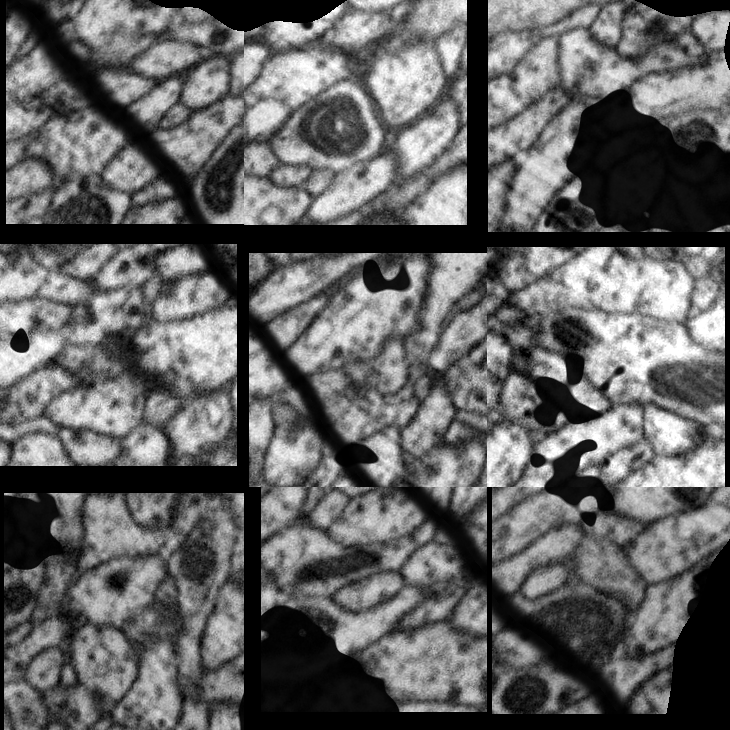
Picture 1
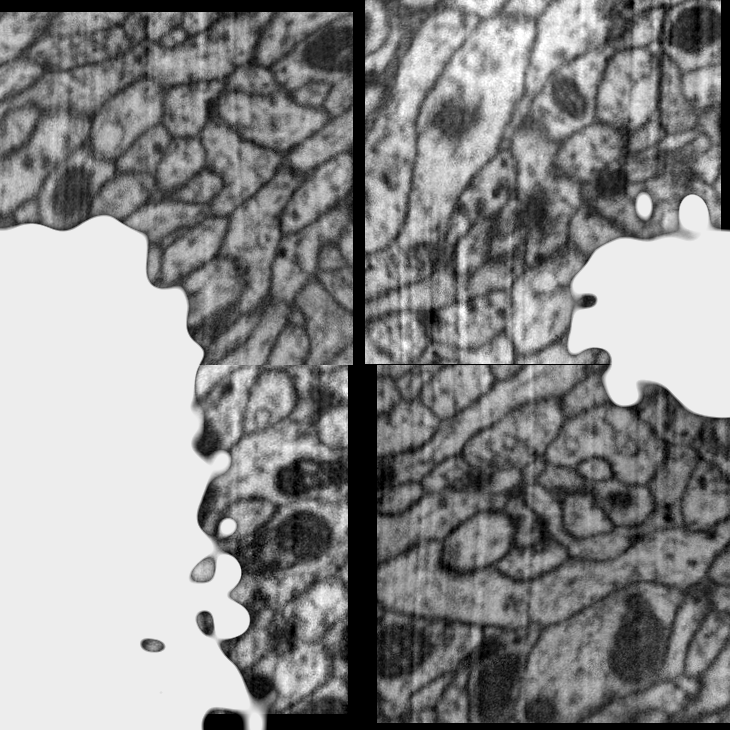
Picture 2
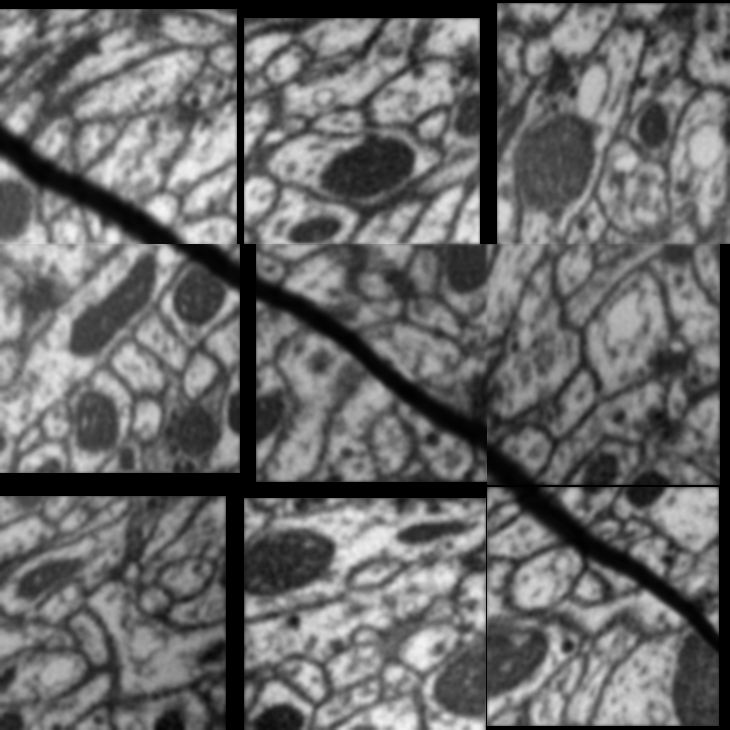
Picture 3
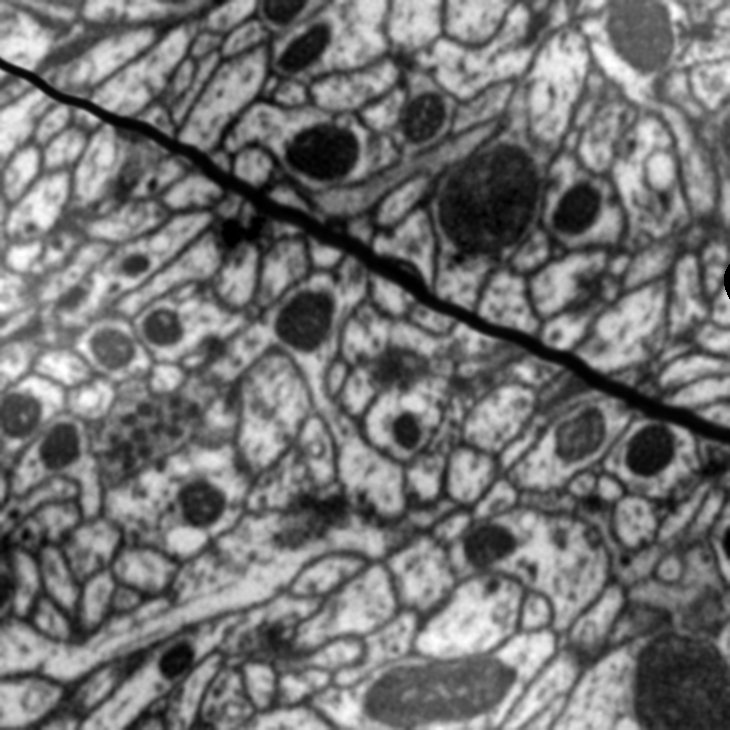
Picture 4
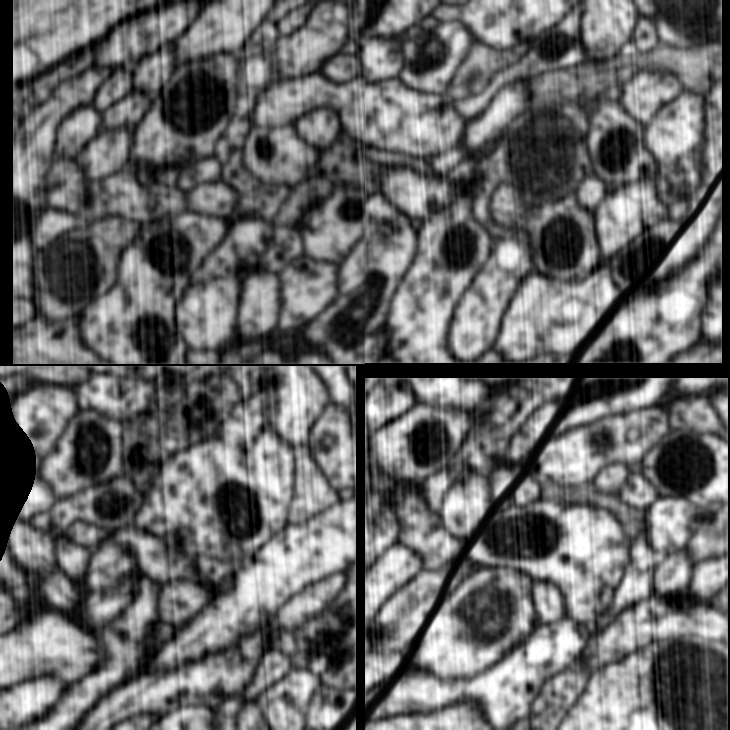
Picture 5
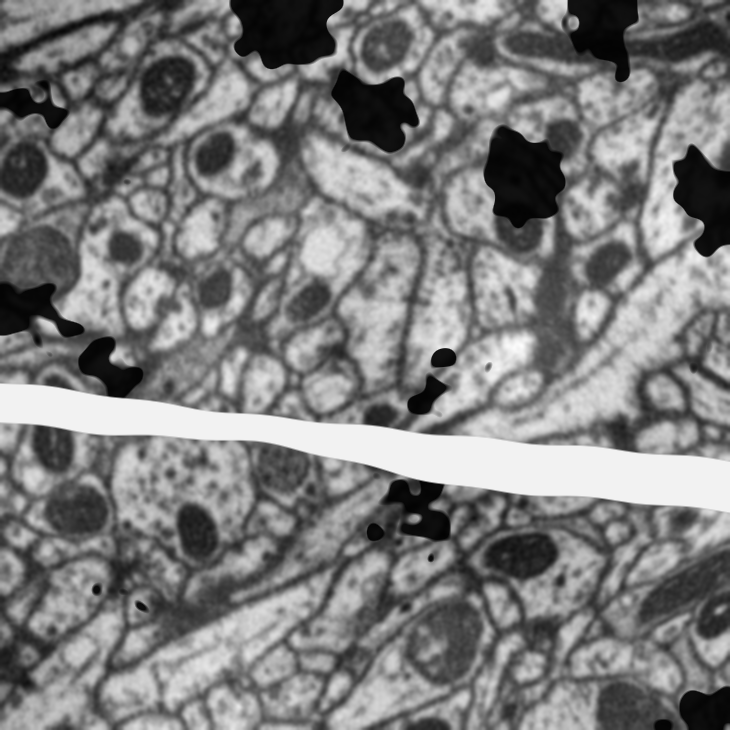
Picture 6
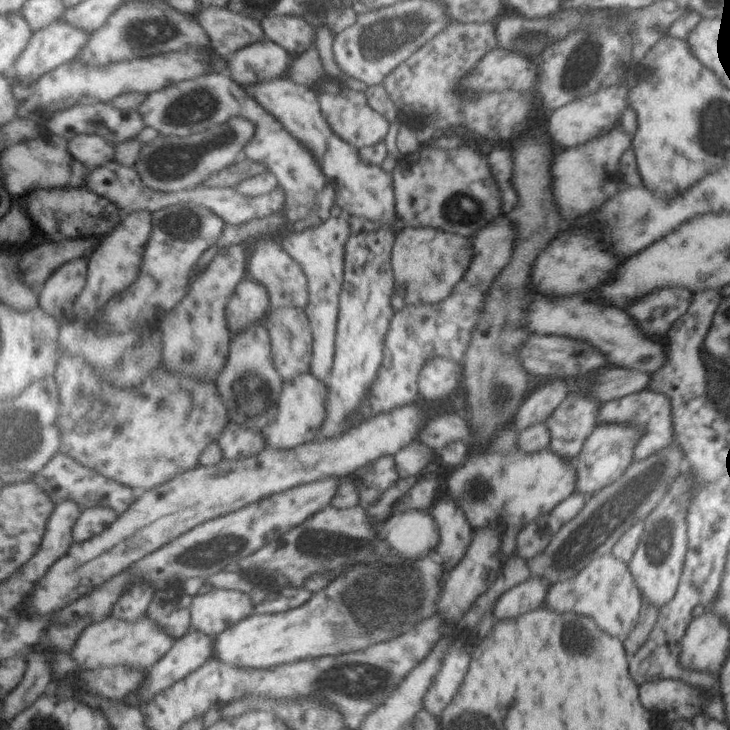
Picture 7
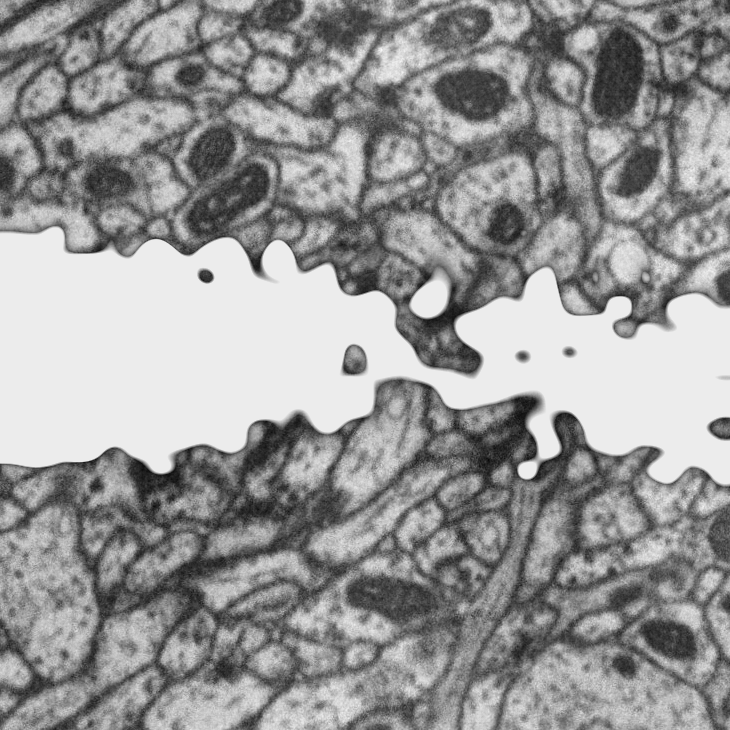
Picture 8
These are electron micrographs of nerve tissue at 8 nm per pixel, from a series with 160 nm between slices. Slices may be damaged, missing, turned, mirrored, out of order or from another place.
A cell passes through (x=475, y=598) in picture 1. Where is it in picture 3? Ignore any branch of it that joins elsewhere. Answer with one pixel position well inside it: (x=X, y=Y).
(x=539, y=583)

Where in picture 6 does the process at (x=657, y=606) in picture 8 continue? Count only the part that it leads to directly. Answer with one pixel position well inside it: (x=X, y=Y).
(x=605, y=657)

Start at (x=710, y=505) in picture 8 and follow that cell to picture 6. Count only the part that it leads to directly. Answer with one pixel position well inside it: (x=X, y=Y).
(x=708, y=520)

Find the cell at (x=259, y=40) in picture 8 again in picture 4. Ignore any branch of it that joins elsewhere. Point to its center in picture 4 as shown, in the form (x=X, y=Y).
(x=346, y=92)

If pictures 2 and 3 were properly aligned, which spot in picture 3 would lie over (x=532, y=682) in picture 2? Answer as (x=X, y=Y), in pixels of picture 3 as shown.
(x=612, y=715)

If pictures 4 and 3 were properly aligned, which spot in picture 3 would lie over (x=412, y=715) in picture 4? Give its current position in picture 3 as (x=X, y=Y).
(x=477, y=700)

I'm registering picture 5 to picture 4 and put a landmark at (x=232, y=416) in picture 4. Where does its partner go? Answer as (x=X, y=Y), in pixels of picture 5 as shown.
(x=252, y=423)

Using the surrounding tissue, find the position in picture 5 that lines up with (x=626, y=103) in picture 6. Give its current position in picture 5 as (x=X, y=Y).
(x=662, y=91)

